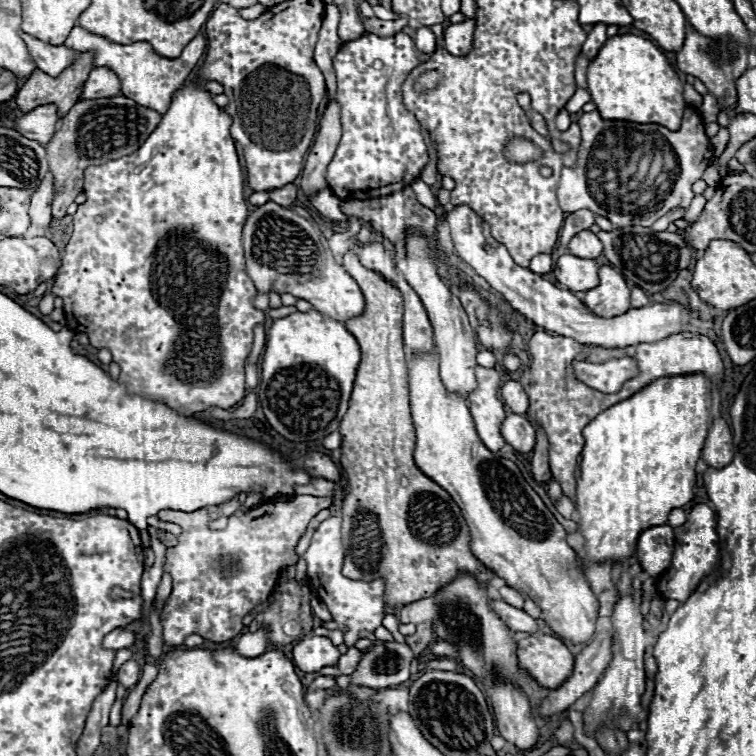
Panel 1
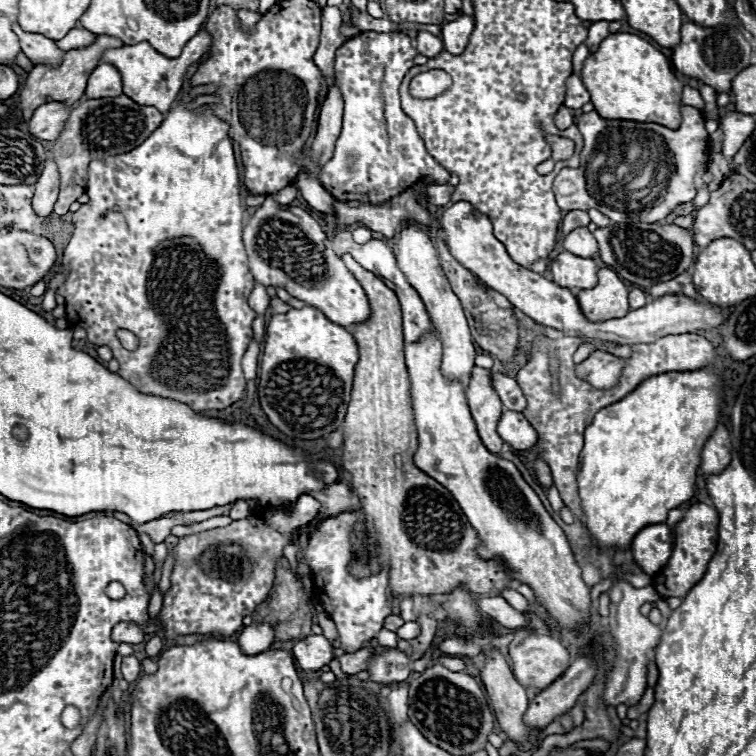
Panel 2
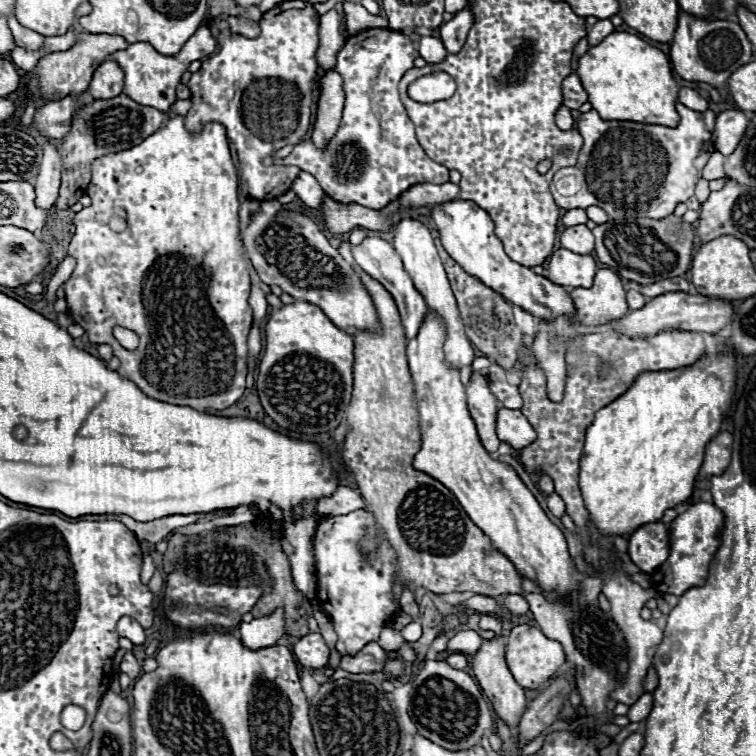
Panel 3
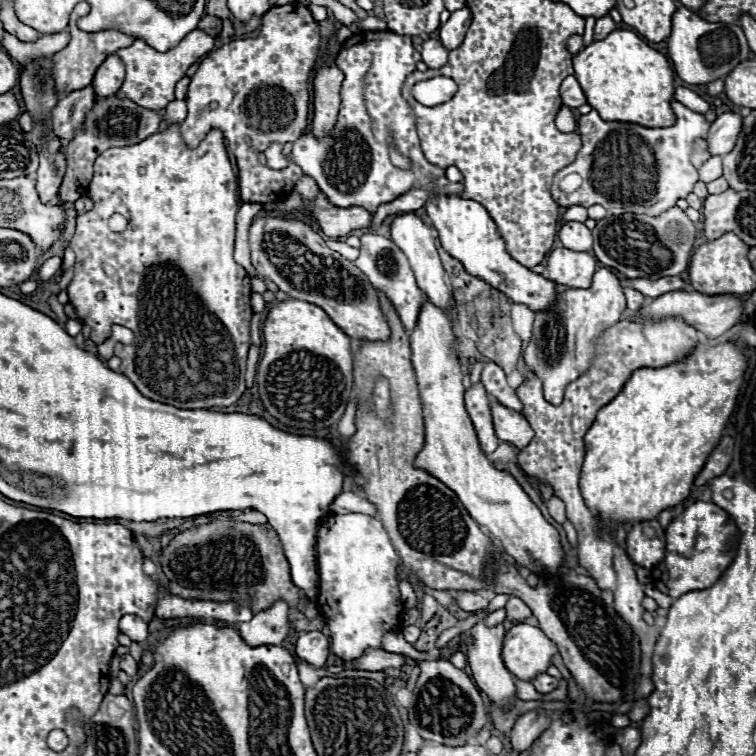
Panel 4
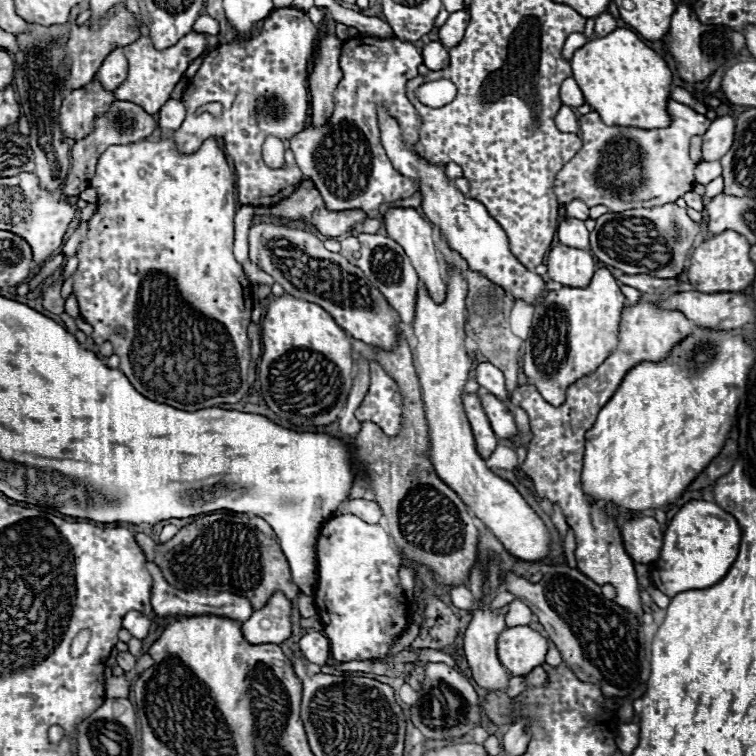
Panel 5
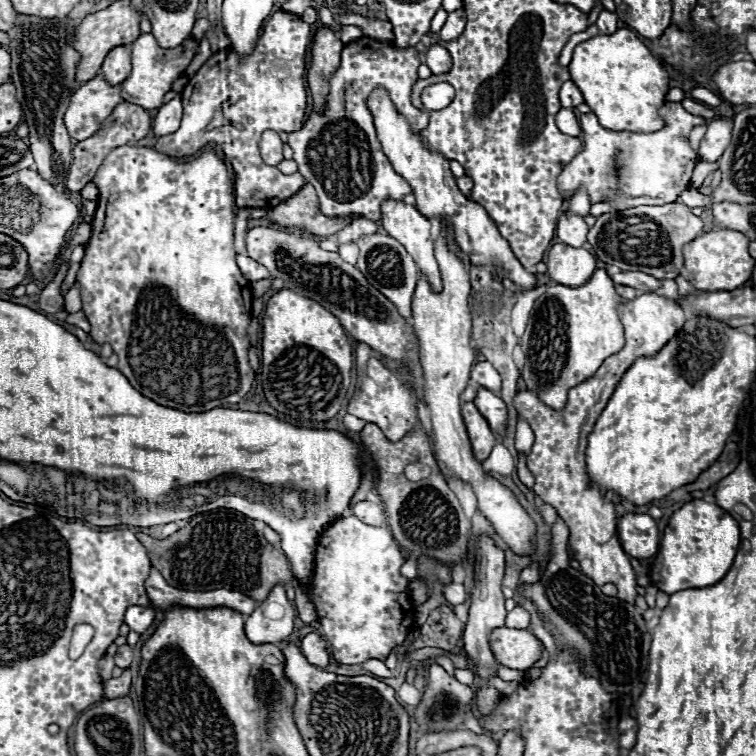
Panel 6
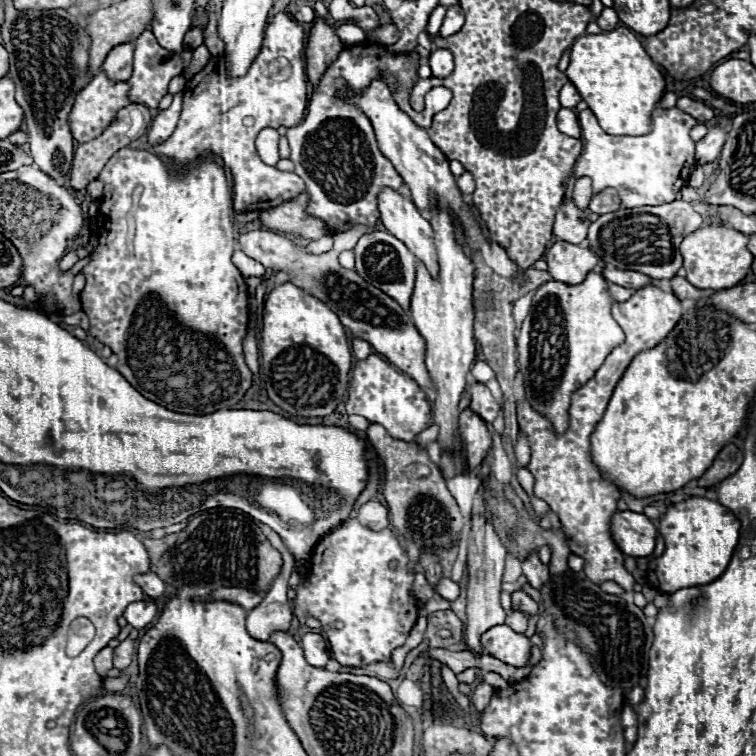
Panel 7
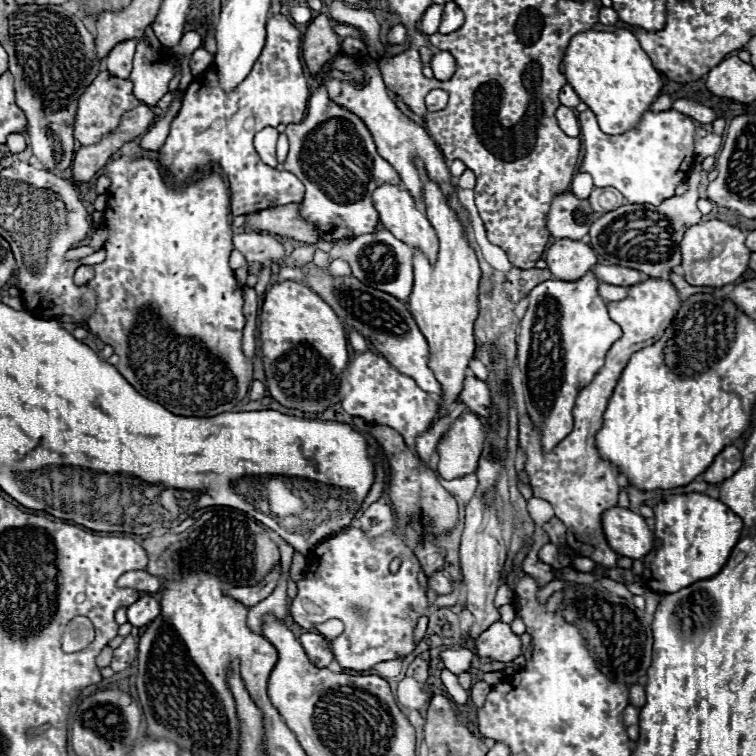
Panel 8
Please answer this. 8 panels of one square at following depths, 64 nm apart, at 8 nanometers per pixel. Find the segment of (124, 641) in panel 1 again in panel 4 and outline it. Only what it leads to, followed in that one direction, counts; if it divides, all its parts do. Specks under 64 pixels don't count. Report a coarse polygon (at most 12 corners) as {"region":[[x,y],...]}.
{"region":[[136,614],[120,620],[120,630],[134,642],[148,638],[148,624]]}

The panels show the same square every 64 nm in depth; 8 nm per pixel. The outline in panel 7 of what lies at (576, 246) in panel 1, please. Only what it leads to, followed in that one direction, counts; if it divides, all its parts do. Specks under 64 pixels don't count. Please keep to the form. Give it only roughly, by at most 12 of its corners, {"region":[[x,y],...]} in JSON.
{"region":[[572,200],[556,210],[552,232],[566,242],[586,238],[588,210]]}

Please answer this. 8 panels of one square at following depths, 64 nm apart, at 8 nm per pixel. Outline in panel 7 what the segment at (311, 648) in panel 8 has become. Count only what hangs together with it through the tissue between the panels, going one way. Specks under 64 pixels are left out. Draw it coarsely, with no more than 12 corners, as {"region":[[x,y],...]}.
{"region":[[304,634],[302,648],[312,666],[324,668],[330,648],[322,634]]}

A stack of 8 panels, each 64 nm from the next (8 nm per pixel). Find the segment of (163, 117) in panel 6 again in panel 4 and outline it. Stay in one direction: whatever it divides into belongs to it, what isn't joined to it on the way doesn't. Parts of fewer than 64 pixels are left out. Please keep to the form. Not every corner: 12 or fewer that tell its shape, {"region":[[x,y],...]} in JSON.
{"region":[[172,100],[164,108],[164,122],[172,126],[186,118],[186,102]]}

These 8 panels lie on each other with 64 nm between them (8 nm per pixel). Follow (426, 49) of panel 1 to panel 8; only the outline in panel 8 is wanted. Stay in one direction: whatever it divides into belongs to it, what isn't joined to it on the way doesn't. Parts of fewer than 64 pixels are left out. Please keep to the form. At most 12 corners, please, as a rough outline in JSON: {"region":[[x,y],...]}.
{"region":[[436,52],[434,78],[452,78],[456,62],[450,52]]}

